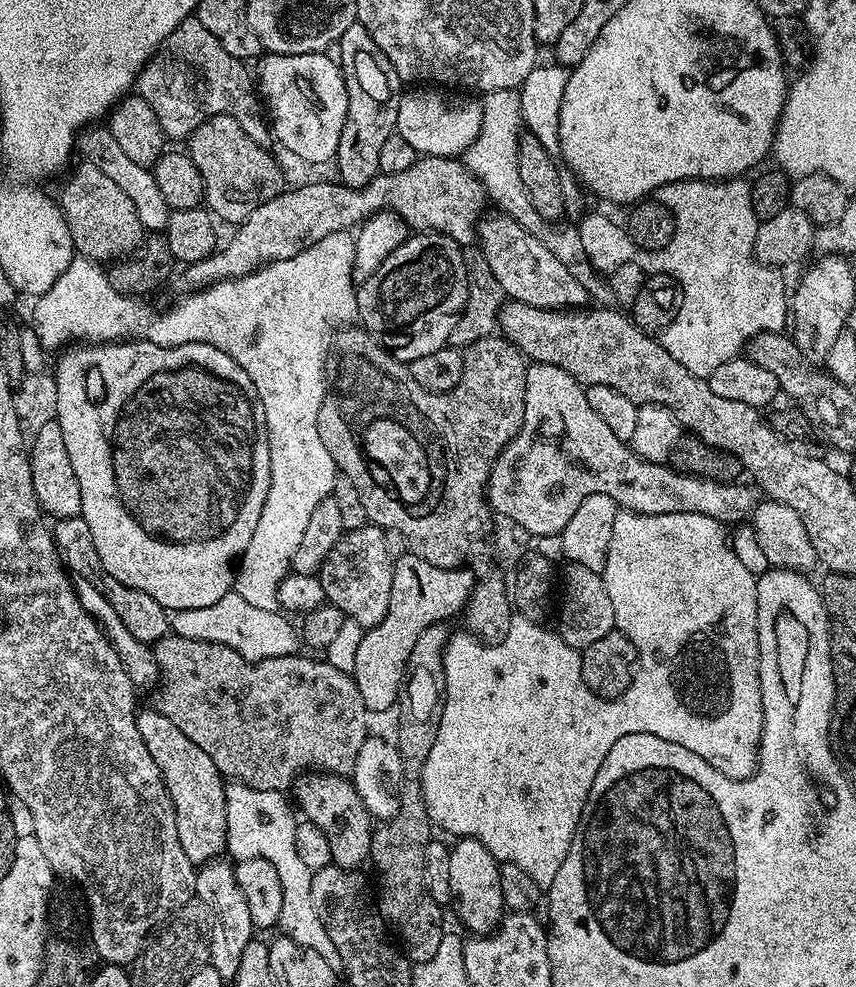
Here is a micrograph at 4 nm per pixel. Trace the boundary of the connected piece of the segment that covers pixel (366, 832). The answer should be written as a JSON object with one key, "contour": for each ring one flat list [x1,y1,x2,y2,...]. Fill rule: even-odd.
{"contour":[[309,770,296,777,294,785,294,804,302,813,303,819,318,826,322,834,326,834,326,842,330,842,332,863,338,868,356,870,360,863,370,857,374,821,362,798,358,798,356,788,351,779,343,776,334,776,331,772]]}

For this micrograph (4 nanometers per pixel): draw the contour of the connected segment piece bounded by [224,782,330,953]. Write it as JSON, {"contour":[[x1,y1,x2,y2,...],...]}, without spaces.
{"contour":[[235,782,225,787,224,793,227,855,233,861,257,856,266,858,266,862,274,865,274,870,278,870,278,879,282,881,282,914,279,927,294,942,315,952,327,953,330,948,330,934,326,934,326,926,322,926,322,918,318,918,318,910,314,910,314,902,310,898,312,872,302,862,302,858,298,858,298,850,294,850,294,830,298,816,289,797,283,792,254,790]]}

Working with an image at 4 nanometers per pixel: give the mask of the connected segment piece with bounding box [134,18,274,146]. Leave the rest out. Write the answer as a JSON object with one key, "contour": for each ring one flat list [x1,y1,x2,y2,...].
{"contour":[[195,18,183,20,165,40,160,49,149,58,136,78,135,91,150,102,165,137,187,141,202,122,215,116,234,118,254,138,265,146,273,143,269,121,262,111,254,76,247,72,245,61,234,58,222,50,222,42]]}

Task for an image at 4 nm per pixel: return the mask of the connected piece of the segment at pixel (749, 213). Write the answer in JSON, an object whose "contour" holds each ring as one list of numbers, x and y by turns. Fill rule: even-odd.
{"contour":[[733,178,731,180,679,180,678,182,670,182,666,186,662,186,654,194,662,206,666,206,674,214,676,219,676,233,674,238,662,250,657,252,641,251,640,264,645,268,645,273,655,274,661,272,667,276,672,276,682,286,684,297,682,298,682,310,678,310,678,318,674,318,674,322,670,322,670,326,666,326,663,332,659,333,658,339,662,347,666,350,666,354,670,354,670,358,682,362,682,366,686,366,686,370,690,370,690,374,707,378,714,370,718,370,722,358,736,358,745,351,749,340,752,340,758,334,763,332,780,332,781,329,789,323,790,320,790,296,784,292,784,280,780,277,781,273,777,269,772,268,768,264,763,264,756,257,754,250,754,238,758,238,758,230,760,229,760,220,754,214,754,202,752,201,752,185,747,179]]}

